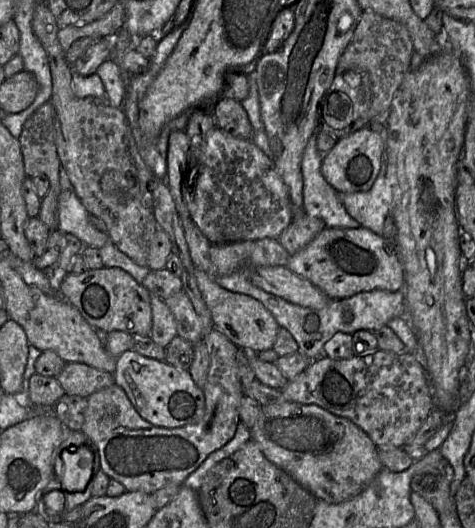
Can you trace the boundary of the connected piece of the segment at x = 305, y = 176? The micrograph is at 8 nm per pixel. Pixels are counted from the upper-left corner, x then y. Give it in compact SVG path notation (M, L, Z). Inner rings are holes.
M313 135L306 145L301 162L304 213L322 219L327 228L360 227L360 224L347 213L339 193L323 177L323 156L316 148L316 139Z

